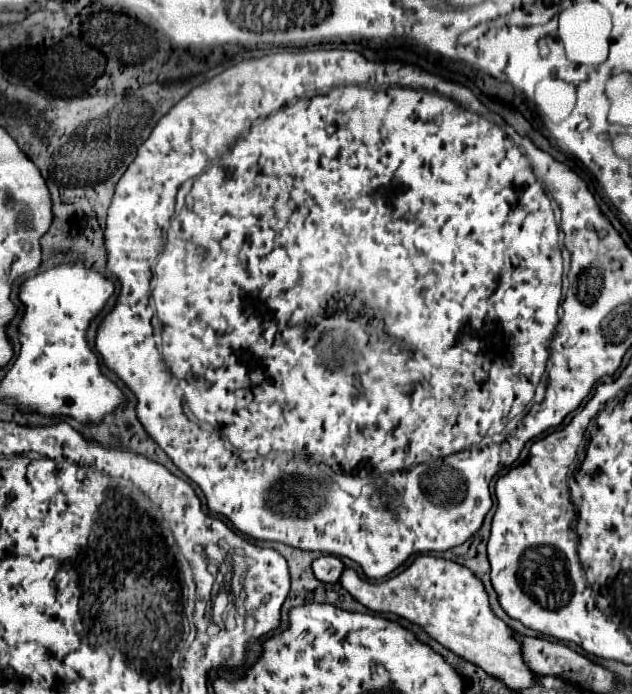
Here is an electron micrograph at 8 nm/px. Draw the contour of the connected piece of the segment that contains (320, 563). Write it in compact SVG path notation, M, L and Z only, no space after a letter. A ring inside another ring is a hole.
M320 556L312 562L312 572L320 582L334 584L338 582L338 576L342 572L344 564L336 556Z

